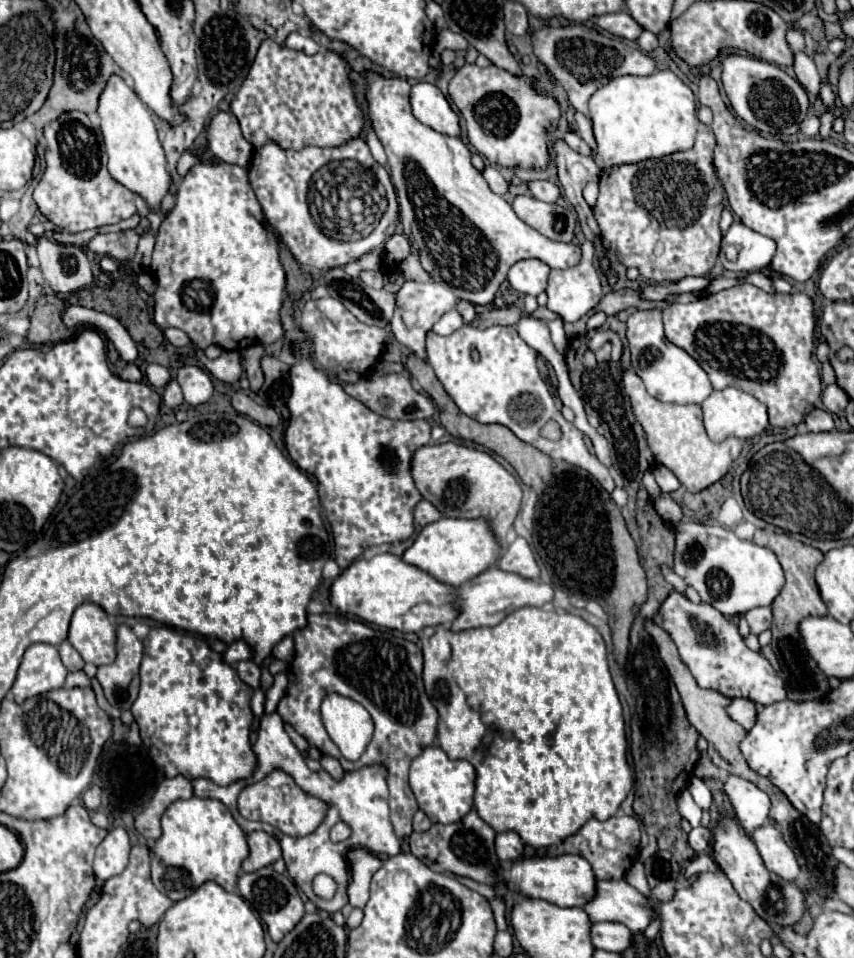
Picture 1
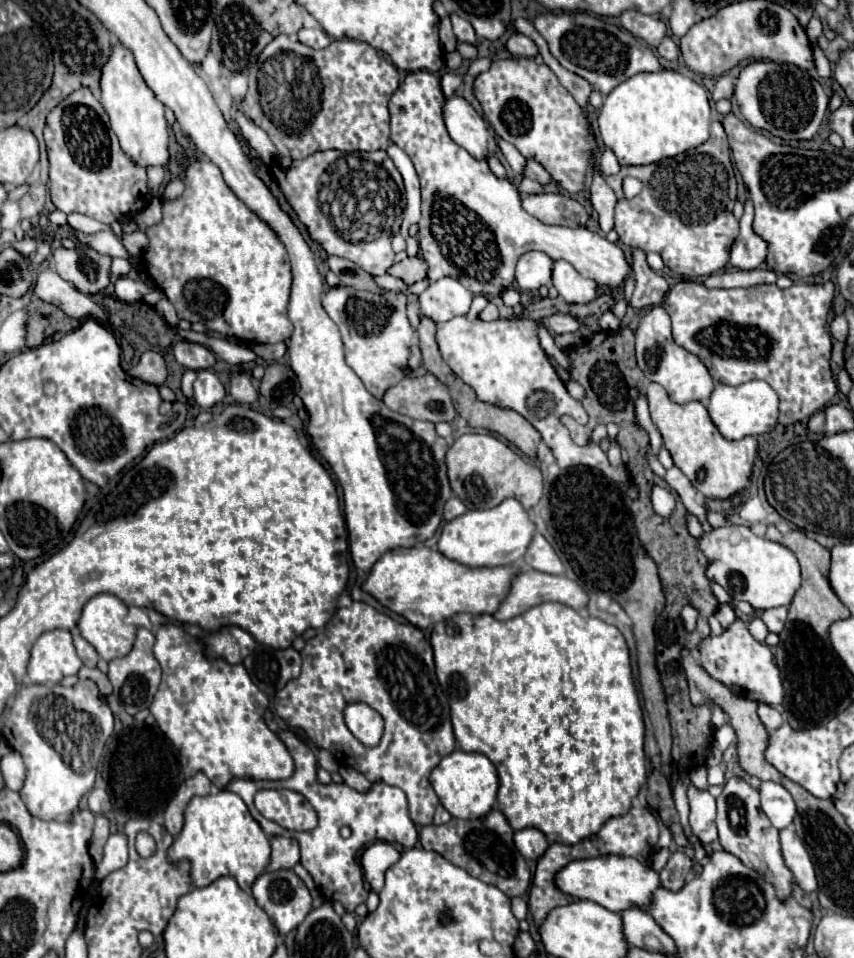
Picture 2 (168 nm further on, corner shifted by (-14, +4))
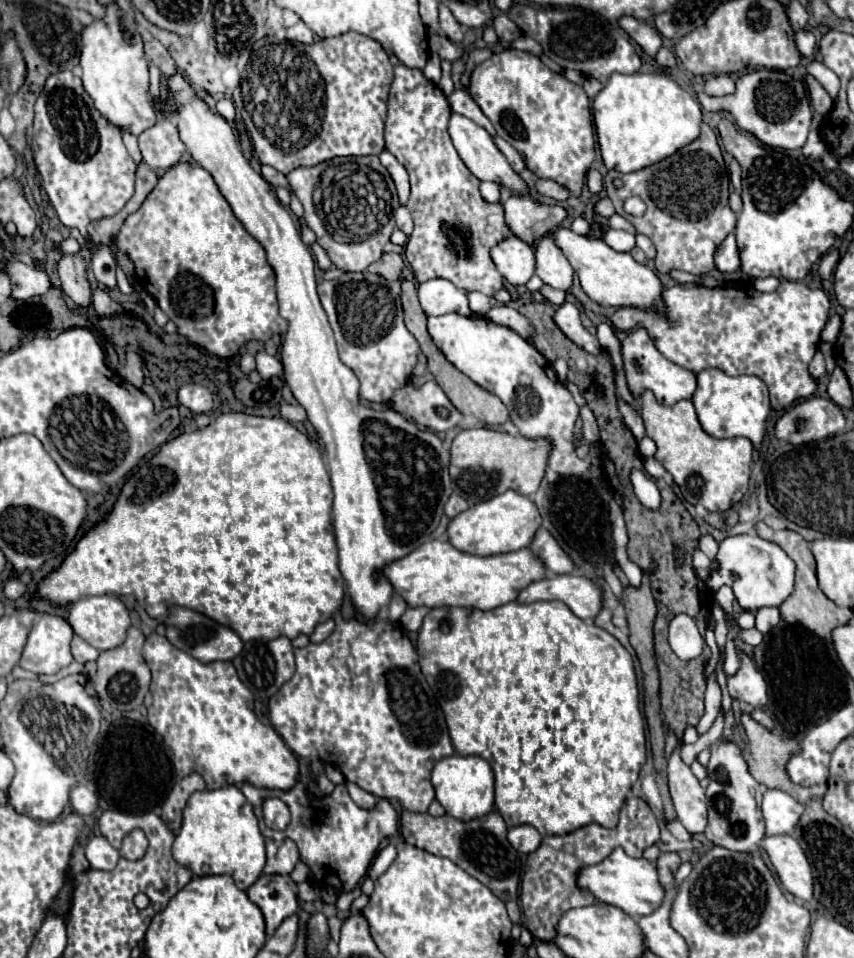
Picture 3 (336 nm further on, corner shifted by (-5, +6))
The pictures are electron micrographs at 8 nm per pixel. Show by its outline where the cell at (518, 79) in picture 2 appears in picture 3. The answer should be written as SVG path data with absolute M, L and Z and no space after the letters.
M507 48L473 70L467 90L495 126L497 136L523 156L533 174L555 180L575 198L581 196L585 174L595 160L593 118L581 86L549 70L535 54Z

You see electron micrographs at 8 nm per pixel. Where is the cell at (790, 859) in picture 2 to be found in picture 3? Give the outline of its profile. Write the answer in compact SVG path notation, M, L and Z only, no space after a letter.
M767 836L763 848L769 854L781 884L799 900L807 902L813 896L813 876L805 852L793 836Z

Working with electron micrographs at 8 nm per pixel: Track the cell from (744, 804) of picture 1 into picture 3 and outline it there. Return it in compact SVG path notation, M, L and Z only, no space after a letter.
M769 788L763 794L761 810L767 834L775 836L775 834L793 834L793 828L803 812L803 806L797 800L793 800L787 792Z

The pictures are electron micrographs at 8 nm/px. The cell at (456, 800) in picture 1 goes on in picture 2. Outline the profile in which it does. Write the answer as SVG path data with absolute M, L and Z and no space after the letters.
M454 750L452 754L444 756L440 760L440 764L434 768L430 782L436 790L442 806L454 818L462 818L462 820L482 818L496 804L498 774L496 774L494 764L484 754L468 754L468 752L462 752L462 750Z

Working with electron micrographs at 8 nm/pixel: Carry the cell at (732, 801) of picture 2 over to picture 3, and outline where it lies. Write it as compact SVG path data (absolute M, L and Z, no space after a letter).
M715 742L711 744L711 760L707 766L709 786L707 786L707 804L709 804L709 824L707 824L707 840L717 846L723 846L733 852L759 854L761 842L765 838L765 824L759 812L763 784L759 784L747 770L747 762L743 760L741 750L731 742Z

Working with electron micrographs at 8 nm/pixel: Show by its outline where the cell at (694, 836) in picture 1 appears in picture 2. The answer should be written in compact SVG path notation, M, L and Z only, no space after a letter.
M688 786L688 802L690 802L690 826L692 832L700 838L702 844L718 840L716 832L716 800L708 790L696 790L696 786Z

